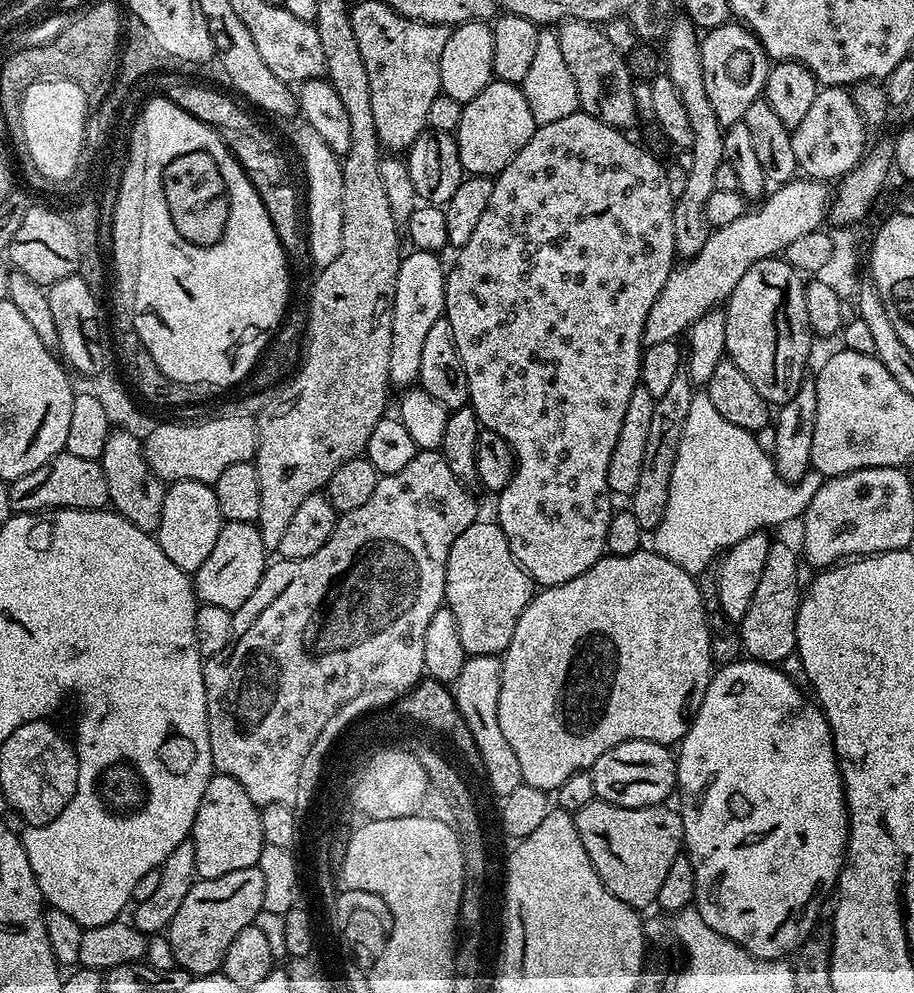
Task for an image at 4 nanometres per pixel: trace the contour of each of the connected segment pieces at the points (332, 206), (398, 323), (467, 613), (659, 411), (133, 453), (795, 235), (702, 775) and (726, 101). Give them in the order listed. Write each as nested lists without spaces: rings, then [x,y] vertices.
[[[301,123],[296,132],[296,148],[300,151],[300,160],[304,163],[304,176],[308,179],[308,200],[306,196],[306,235],[308,238],[308,256],[316,263],[317,269],[330,266],[342,250],[342,163],[314,134],[309,124]]]
[[[412,250],[401,259],[398,278],[394,290],[394,310],[392,311],[392,333],[390,334],[389,381],[393,385],[411,385],[420,379],[422,366],[422,346],[434,322],[444,314],[445,265],[440,265],[441,257],[435,252]]]
[[[495,522],[471,524],[452,543],[446,566],[444,598],[458,622],[458,634],[468,656],[500,656],[514,638],[514,626],[534,595],[534,581],[521,568]]]
[[[682,370],[678,378],[666,389],[666,394],[656,397],[654,414],[650,418],[650,434],[646,437],[646,455],[642,458],[642,471],[638,486],[634,486],[630,497],[630,511],[638,518],[638,526],[654,530],[666,514],[666,502],[670,502],[670,474],[674,474],[674,462],[678,458],[678,446],[682,442],[682,430],[690,415],[690,402],[694,385],[687,371]]]
[[[113,429],[103,447],[104,453],[100,455],[99,461],[102,470],[106,474],[106,490],[108,491],[108,504],[119,516],[126,518],[126,522],[134,522],[138,530],[155,534],[162,522],[162,502],[166,491],[165,481],[159,480],[151,470],[148,463],[144,461],[142,451],[143,443],[126,430]]]
[[[797,178],[791,180],[789,184],[779,185],[775,189],[773,196],[765,195],[755,206],[756,209],[745,211],[742,218],[734,218],[730,226],[712,228],[706,238],[706,244],[698,254],[687,257],[683,262],[677,263],[673,267],[672,273],[668,276],[666,286],[654,298],[654,306],[650,306],[650,314],[646,314],[646,326],[644,327],[645,345],[654,342],[670,342],[683,337],[690,325],[702,314],[719,309],[730,298],[734,286],[738,286],[742,274],[754,266],[756,260],[766,260],[783,253],[790,242],[802,238],[802,234],[810,234],[821,227],[823,220],[827,221],[830,216],[830,192],[829,185],[823,180],[813,180],[811,178]]]
[[[741,658],[735,660],[733,664],[725,664],[717,667],[712,674],[712,681],[708,683],[706,694],[702,698],[702,706],[696,711],[696,717],[692,720],[691,726],[683,740],[678,745],[678,759],[676,762],[676,788],[678,796],[680,792],[680,804],[678,803],[678,811],[682,818],[682,826],[684,827],[684,846],[683,851],[690,858],[690,862],[694,866],[694,882],[696,883],[696,898],[694,907],[702,914],[702,922],[706,922],[706,926],[710,926],[710,930],[718,930],[718,934],[722,934],[726,938],[730,938],[730,942],[734,942],[738,946],[742,946],[752,956],[757,956],[763,960],[782,960],[791,957],[804,940],[809,938],[810,933],[817,927],[816,915],[820,912],[820,907],[824,904],[824,899],[828,895],[833,895],[834,889],[838,884],[840,869],[844,866],[844,858],[848,850],[848,803],[844,801],[844,783],[840,777],[840,765],[836,762],[836,751],[834,750],[834,742],[832,741],[832,731],[828,725],[828,719],[824,717],[823,708],[817,706],[811,699],[808,700],[800,693],[800,688],[787,676],[786,673],[774,664],[763,664],[761,660],[751,658]]]
[[[729,22],[717,28],[707,29],[700,41],[700,57],[702,58],[702,78],[706,82],[706,95],[710,97],[710,106],[714,106],[714,114],[718,114],[721,126],[743,121],[746,110],[764,91],[764,83],[768,77],[770,61],[758,38],[743,23]]]

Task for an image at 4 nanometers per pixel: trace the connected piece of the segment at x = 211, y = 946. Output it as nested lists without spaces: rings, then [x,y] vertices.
[[[258,867],[234,870],[230,874],[222,874],[222,878],[197,879],[196,883],[190,886],[190,894],[186,894],[186,899],[182,901],[182,906],[178,906],[174,918],[166,929],[177,965],[192,973],[193,977],[210,976],[221,971],[224,967],[226,950],[230,950],[230,942],[234,942],[234,937],[241,930],[246,930],[246,926],[254,924],[256,916],[262,909],[264,889],[265,883]]]

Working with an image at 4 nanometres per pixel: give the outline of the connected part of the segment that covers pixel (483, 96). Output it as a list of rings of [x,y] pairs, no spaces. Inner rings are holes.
[[[494,78],[463,106],[462,118],[454,133],[458,158],[468,176],[495,178],[514,158],[514,154],[530,142],[538,127],[534,114],[530,114],[523,87]]]

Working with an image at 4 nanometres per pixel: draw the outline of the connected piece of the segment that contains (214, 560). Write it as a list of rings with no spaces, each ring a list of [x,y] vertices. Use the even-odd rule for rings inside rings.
[[[227,521],[220,527],[214,547],[206,557],[206,562],[198,566],[194,574],[196,599],[200,604],[222,606],[233,613],[237,608],[243,608],[244,603],[258,590],[258,582],[266,567],[266,551],[262,544],[262,536],[256,524]]]

